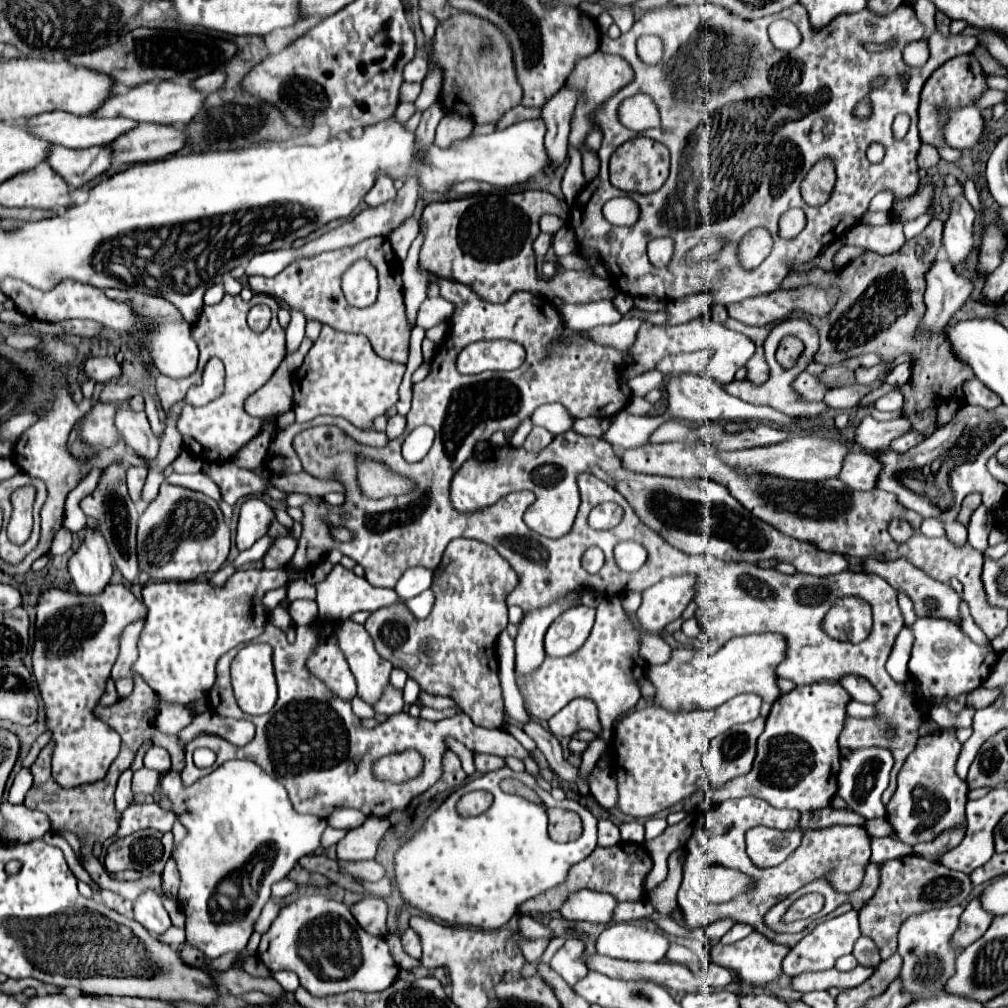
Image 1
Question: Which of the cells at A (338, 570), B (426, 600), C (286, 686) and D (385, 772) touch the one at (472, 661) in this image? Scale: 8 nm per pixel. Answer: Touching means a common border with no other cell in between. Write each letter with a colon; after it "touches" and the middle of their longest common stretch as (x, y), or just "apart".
A: touches (387, 606)
B: touches (428, 613)
C: touches (477, 724)
D: apart

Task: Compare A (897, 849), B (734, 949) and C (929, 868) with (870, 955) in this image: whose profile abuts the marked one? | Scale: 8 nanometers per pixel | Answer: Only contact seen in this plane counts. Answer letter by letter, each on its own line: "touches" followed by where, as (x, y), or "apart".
A: apart
B: apart
C: touches (875, 945)

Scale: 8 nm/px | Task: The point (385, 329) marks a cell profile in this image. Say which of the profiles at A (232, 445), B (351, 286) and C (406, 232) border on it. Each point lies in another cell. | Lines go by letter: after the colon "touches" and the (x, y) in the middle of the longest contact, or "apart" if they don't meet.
A: touches (271, 295)
B: touches (351, 264)
C: touches (391, 249)

